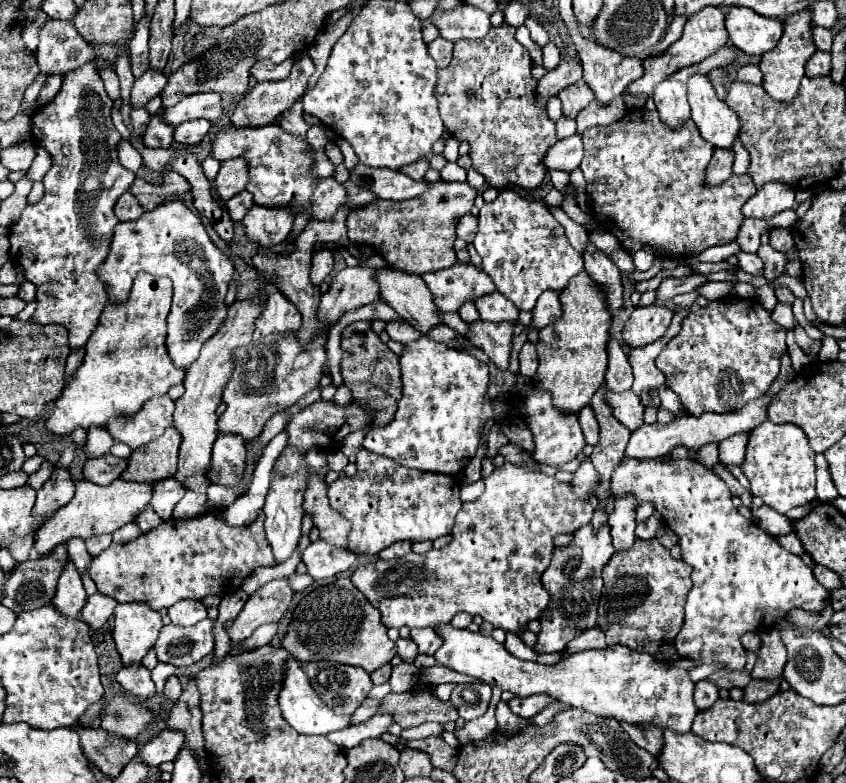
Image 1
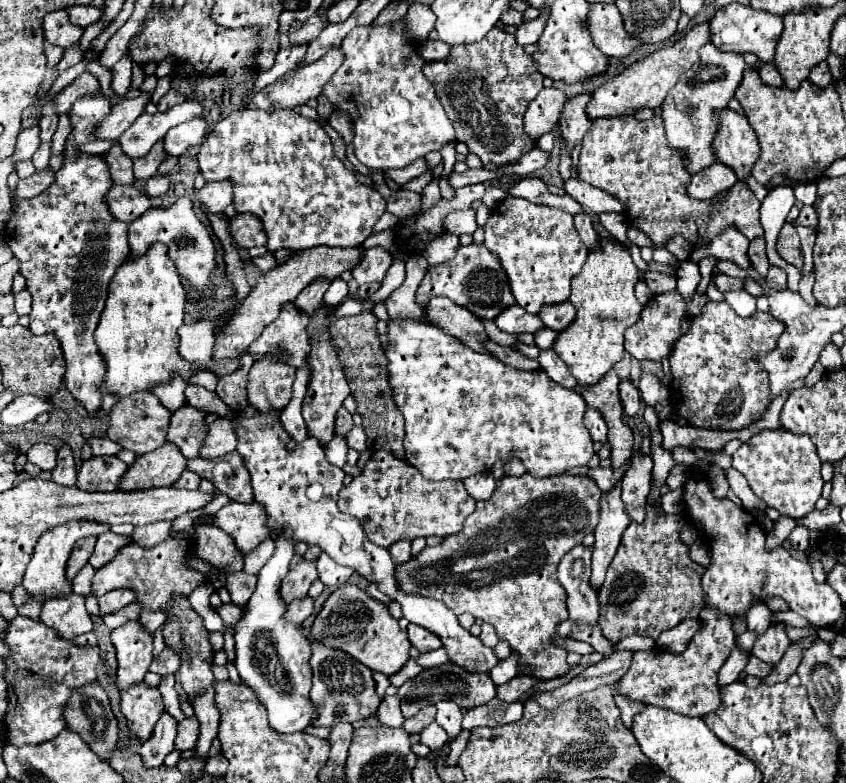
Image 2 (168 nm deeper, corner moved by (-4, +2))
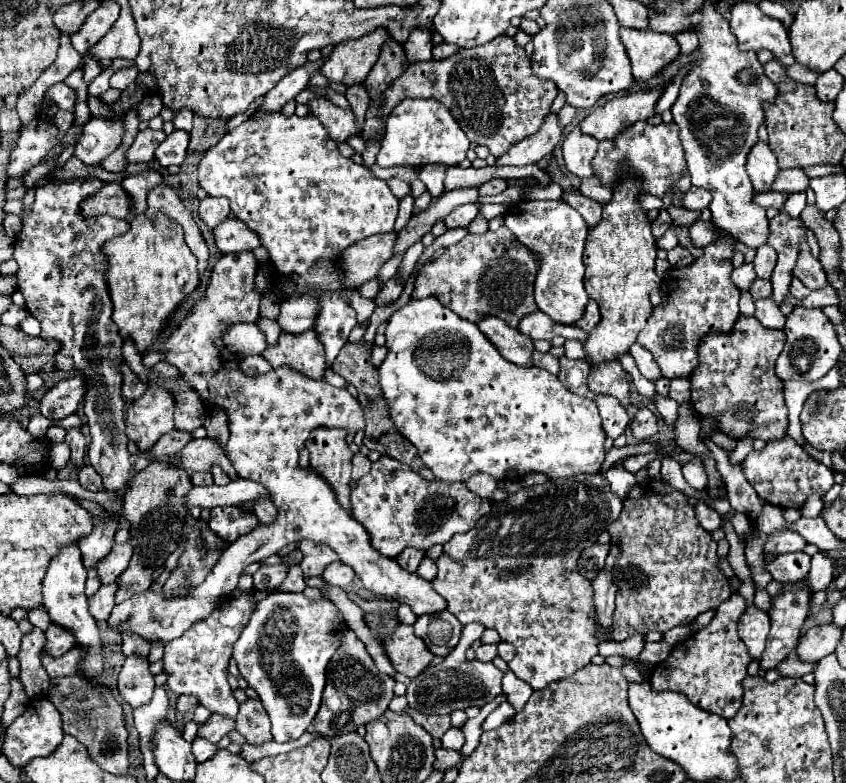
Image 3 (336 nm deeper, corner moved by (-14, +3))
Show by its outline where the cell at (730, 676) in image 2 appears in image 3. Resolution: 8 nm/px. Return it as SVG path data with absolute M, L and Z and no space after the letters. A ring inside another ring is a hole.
M754 603L748 605L746 613L738 621L738 633L740 633L740 639L748 645L748 651L754 659L760 659L768 631L770 631L768 613L758 609Z

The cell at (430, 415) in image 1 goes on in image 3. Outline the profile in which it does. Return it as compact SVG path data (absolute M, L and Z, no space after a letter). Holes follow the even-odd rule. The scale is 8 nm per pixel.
M434 297L428 299L420 299L420 301L408 301L404 307L400 307L398 311L392 313L392 317L388 319L388 329L386 329L386 359L382 361L382 365L378 367L378 381L380 381L380 389L382 395L386 399L386 405L390 409L390 419L394 421L394 427L398 429L398 433L402 433L402 437L406 437L416 449L420 459L432 469L432 473L442 479L442 481L466 481L470 475L474 473L486 473L492 475L496 479L520 479L524 475L530 473L544 473L550 479L558 479L558 477L572 477L572 475L580 475L580 473L598 473L604 461L604 441L606 441L606 433L600 425L600 415L596 409L596 403L580 397L576 393L570 393L556 375L540 369L540 367L518 367L510 361L506 361L498 349L488 341L488 337L482 335L482 331L478 329L476 323L470 323L462 317L458 317L452 309L446 309L444 305L440 305L438 301L434 301ZM430 373L434 375L454 375L454 377L444 377L444 379L432 379Z

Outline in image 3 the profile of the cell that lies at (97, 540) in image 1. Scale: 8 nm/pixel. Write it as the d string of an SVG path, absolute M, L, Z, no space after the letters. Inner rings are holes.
M128 543L114 545L112 551L98 563L98 579L102 585L114 583L118 575L128 567L128 561L132 557L132 547Z

